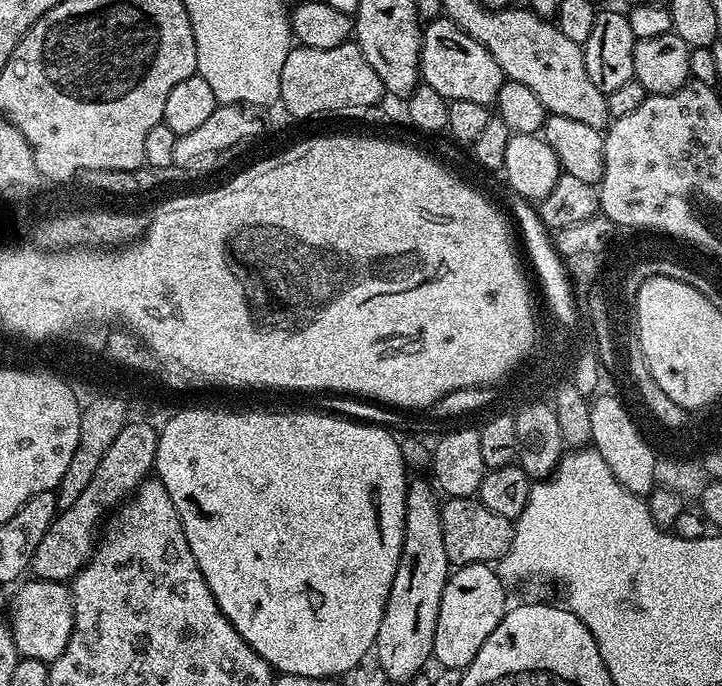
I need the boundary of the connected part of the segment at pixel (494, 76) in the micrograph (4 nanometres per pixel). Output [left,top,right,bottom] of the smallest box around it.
[420,18,506,106]

